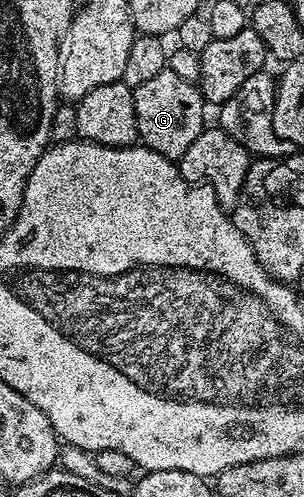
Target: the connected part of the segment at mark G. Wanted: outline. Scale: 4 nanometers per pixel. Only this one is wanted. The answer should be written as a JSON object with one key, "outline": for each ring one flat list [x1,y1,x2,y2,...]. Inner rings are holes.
{"outline":[[169,70,156,74,156,78,151,78,149,82,144,82,144,86,134,89,134,101,139,141,170,160,177,162,203,130,202,93,197,83,184,81,179,74]]}

